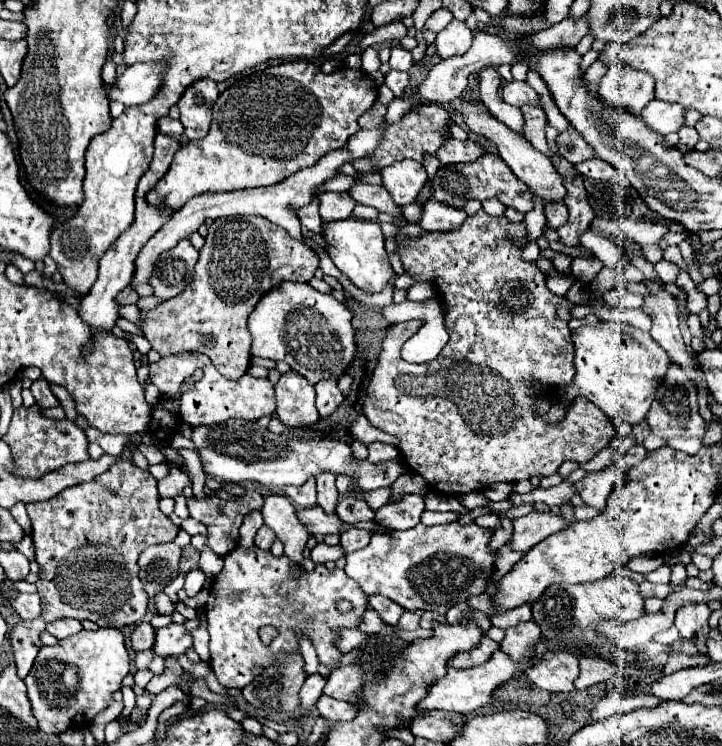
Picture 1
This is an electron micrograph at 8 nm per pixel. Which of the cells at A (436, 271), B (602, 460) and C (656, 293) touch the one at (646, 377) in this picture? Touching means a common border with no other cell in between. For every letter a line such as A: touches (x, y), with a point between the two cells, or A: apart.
A: touches (595, 405)
B: apart
C: touches (659, 345)

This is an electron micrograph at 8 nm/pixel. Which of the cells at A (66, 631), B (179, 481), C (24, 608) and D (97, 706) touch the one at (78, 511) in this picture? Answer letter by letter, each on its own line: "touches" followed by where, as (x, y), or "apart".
A: touches (61, 618)
B: touches (157, 490)
C: touches (41, 609)
D: touches (33, 662)

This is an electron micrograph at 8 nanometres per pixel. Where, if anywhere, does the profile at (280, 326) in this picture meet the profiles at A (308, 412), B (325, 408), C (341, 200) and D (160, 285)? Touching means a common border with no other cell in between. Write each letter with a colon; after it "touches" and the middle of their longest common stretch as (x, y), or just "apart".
A: touches (302, 376)
B: touches (327, 377)
C: apart
D: apart

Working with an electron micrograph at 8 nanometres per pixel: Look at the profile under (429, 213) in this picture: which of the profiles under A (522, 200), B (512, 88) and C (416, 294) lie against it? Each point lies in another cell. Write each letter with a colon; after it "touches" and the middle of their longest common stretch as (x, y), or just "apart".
A: touches (445, 204)
B: apart
C: apart

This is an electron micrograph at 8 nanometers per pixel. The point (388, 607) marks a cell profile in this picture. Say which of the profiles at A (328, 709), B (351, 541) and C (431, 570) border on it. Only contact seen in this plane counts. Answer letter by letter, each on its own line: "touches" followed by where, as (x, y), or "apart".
A: apart
B: apart
C: touches (389, 599)

